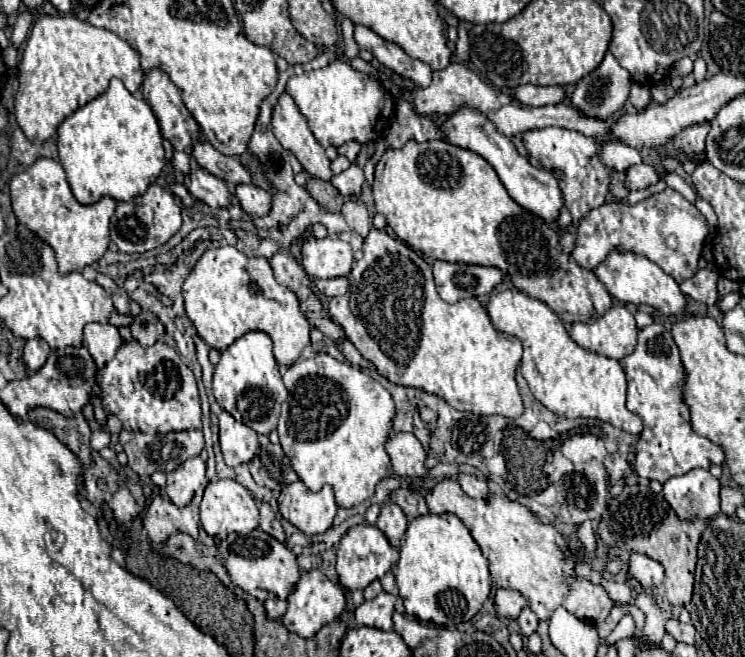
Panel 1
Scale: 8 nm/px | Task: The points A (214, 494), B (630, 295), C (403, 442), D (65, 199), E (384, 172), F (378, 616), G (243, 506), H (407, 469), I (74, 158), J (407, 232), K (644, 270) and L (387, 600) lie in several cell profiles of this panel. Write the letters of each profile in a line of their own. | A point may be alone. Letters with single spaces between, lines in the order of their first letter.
A G
B K
C H
D
E J
F L
I

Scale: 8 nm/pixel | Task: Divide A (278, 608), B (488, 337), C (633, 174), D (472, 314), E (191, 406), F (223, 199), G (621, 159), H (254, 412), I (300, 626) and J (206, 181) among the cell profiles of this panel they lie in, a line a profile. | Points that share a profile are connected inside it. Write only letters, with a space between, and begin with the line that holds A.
A
B D
C
E
F J
G
H
I

